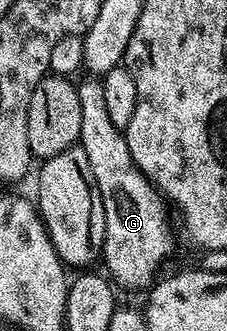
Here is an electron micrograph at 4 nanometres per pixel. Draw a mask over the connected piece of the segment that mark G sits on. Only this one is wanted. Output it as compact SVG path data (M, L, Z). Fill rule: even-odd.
M86 78L86 81L81 81L78 84L78 93L78 144L84 154L88 154L88 162L92 162L92 174L96 174L96 186L100 186L100 198L104 202L106 237L100 257L101 263L106 263L105 271L115 285L145 289L155 283L159 275L158 267L174 252L174 232L166 221L167 201L150 183L149 178L135 166L123 129L112 126L101 79Z

